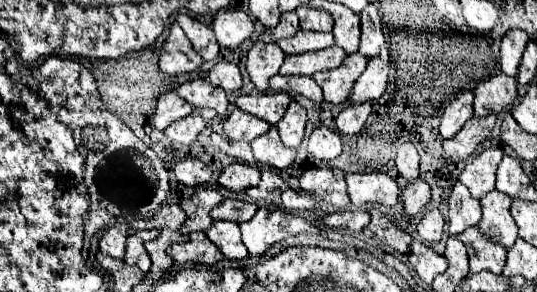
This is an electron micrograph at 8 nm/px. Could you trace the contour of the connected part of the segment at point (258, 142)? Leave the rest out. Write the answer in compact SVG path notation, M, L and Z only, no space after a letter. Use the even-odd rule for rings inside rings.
M272 127L268 133L254 139L250 145L252 145L256 161L274 169L286 169L296 159L296 149L282 145L276 127Z

